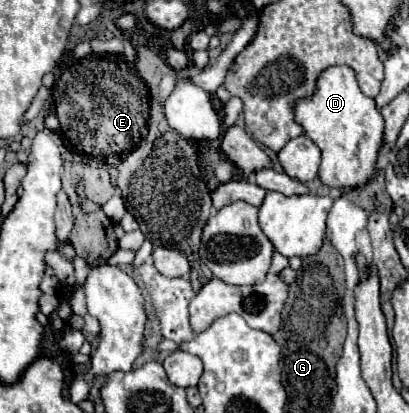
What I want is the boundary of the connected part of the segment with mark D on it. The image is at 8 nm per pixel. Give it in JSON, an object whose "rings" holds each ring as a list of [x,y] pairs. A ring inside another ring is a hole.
{"rings":[[[332,65],[324,69],[316,79],[314,95],[298,99],[292,107],[292,113],[294,121],[304,129],[304,135],[320,149],[322,159],[318,177],[324,185],[336,189],[354,189],[366,185],[378,161],[384,119],[376,109],[374,99],[360,91],[352,67]]]}

